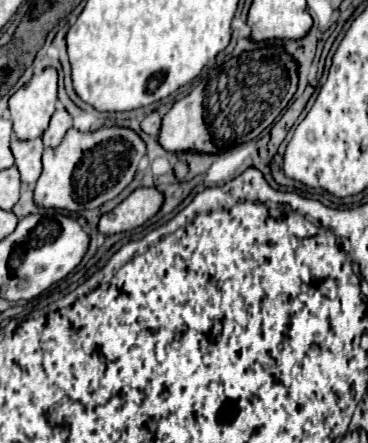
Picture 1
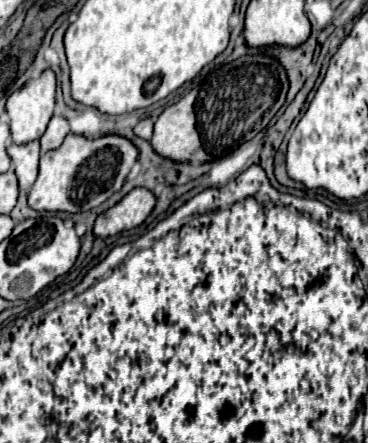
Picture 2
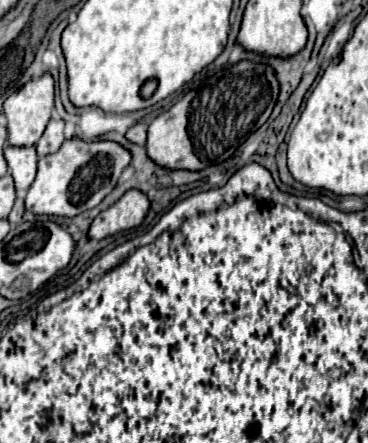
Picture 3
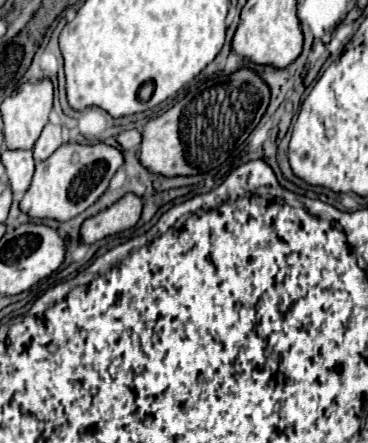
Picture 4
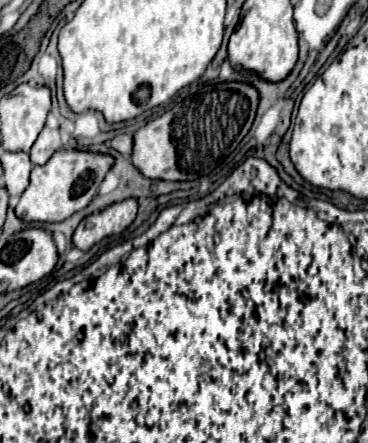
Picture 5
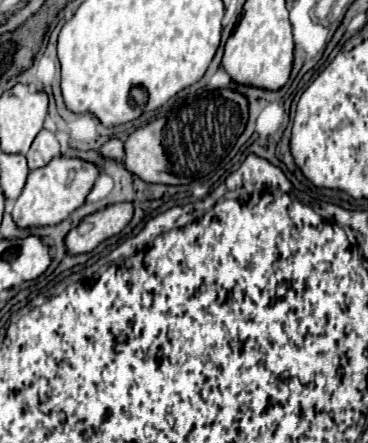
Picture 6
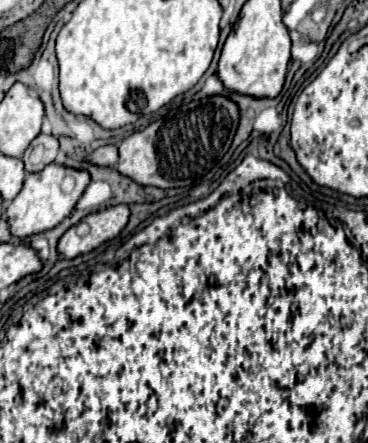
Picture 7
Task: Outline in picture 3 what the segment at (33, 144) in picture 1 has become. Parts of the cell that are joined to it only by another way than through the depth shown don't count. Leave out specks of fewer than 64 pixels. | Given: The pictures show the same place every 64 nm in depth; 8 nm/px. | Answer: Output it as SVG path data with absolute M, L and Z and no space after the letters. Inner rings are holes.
M6 146L4 158L12 170L18 196L26 194L36 178L36 146Z

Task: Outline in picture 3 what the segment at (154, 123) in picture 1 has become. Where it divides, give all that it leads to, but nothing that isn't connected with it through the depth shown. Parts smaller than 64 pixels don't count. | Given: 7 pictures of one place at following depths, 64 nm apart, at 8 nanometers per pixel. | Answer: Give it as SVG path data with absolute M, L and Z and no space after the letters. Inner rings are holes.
M144 122L134 124L134 126L126 132L126 138L132 140L132 142L136 142L136 144L144 144L144 142L146 142L146 136L148 136L148 124L144 124Z

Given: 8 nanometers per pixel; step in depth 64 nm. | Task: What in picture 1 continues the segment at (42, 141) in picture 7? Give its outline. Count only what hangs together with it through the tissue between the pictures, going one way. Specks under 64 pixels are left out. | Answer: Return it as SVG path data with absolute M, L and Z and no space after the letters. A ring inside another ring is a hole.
M60 106L60 108L54 112L54 116L52 116L52 120L50 120L50 126L46 128L46 132L44 132L44 136L42 136L44 146L52 146L52 148L58 146L58 144L64 140L68 128L72 128L72 116L68 114L66 108Z

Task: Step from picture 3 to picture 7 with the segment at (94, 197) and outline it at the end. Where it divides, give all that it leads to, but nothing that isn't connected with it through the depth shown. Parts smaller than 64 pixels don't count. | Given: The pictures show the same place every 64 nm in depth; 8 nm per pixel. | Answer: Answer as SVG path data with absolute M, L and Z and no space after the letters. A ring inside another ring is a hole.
M48 164L44 170L28 174L20 194L12 200L12 204L6 210L12 234L18 238L26 238L30 234L58 226L74 210L76 202L82 198L88 184L90 184L88 170L76 170L62 164Z

